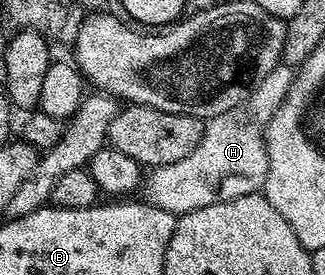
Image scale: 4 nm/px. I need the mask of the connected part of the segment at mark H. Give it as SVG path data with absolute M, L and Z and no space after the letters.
M289 68L273 69L268 79L264 79L264 83L252 91L243 105L232 107L232 111L224 111L224 115L209 118L192 155L184 155L184 159L176 163L153 166L145 174L145 200L164 211L181 215L200 207L212 207L212 203L259 192L265 186L268 175L266 128L272 115L276 115L286 101L291 80Z

